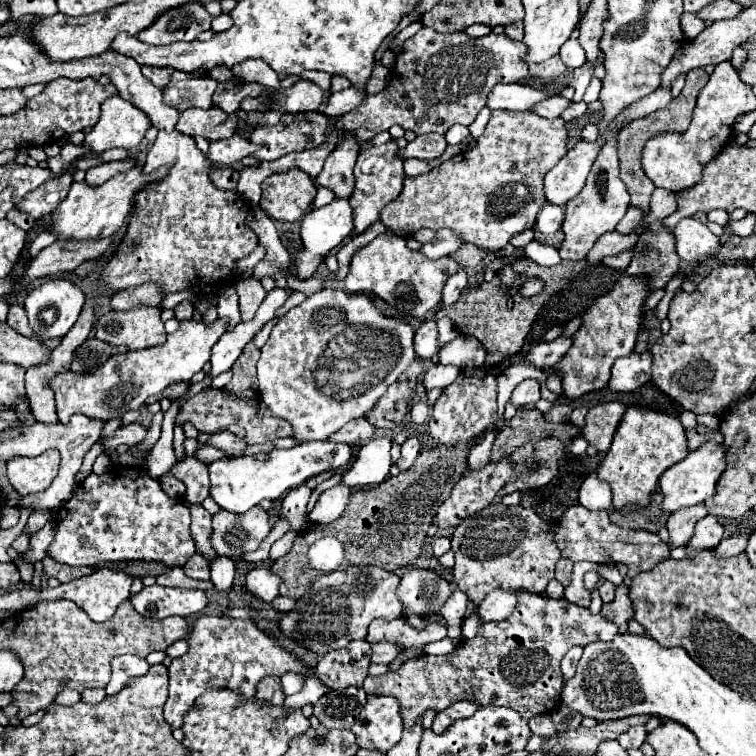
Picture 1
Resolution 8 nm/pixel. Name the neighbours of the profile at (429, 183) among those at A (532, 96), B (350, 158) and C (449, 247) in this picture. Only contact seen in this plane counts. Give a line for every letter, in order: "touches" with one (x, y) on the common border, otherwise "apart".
A: touches (512, 110)
B: apart
C: touches (453, 232)

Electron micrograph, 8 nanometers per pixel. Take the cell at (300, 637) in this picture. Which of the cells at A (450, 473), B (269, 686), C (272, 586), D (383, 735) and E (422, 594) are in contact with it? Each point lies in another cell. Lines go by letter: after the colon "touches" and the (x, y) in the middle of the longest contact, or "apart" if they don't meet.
A: touches (368, 565)
B: apart
C: apart
D: apart
E: touches (398, 598)

